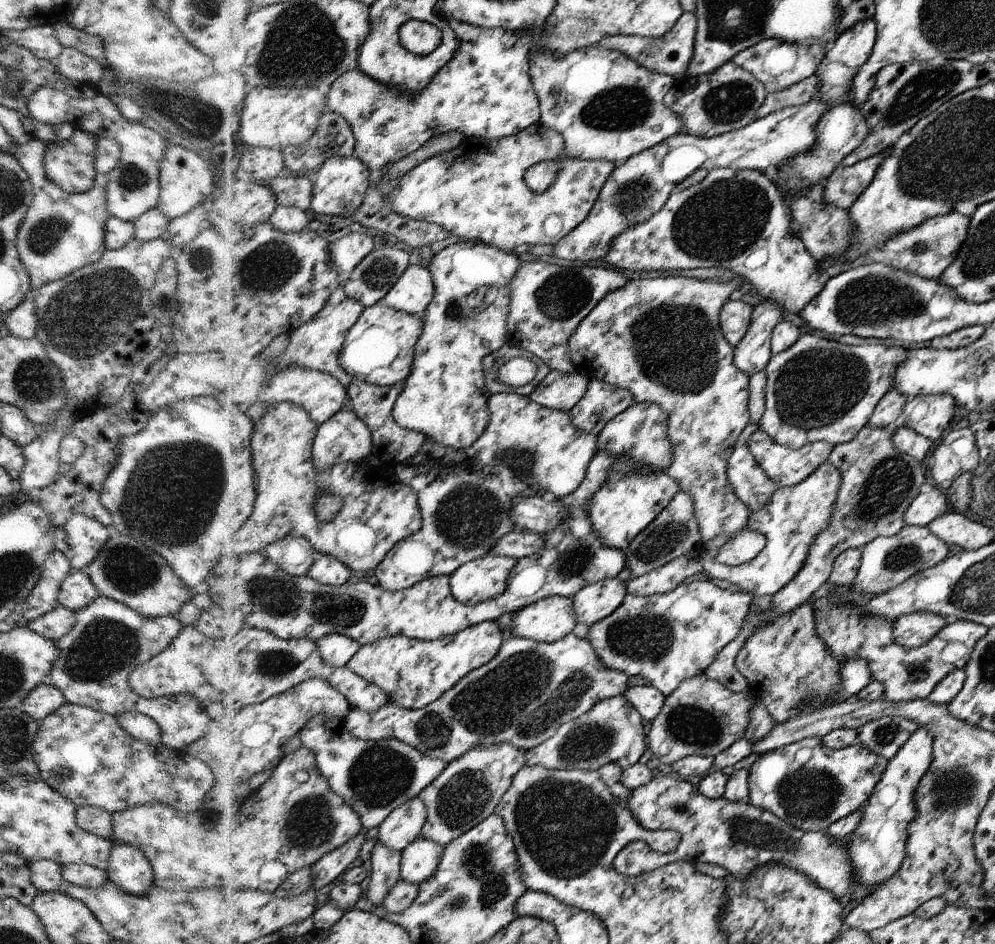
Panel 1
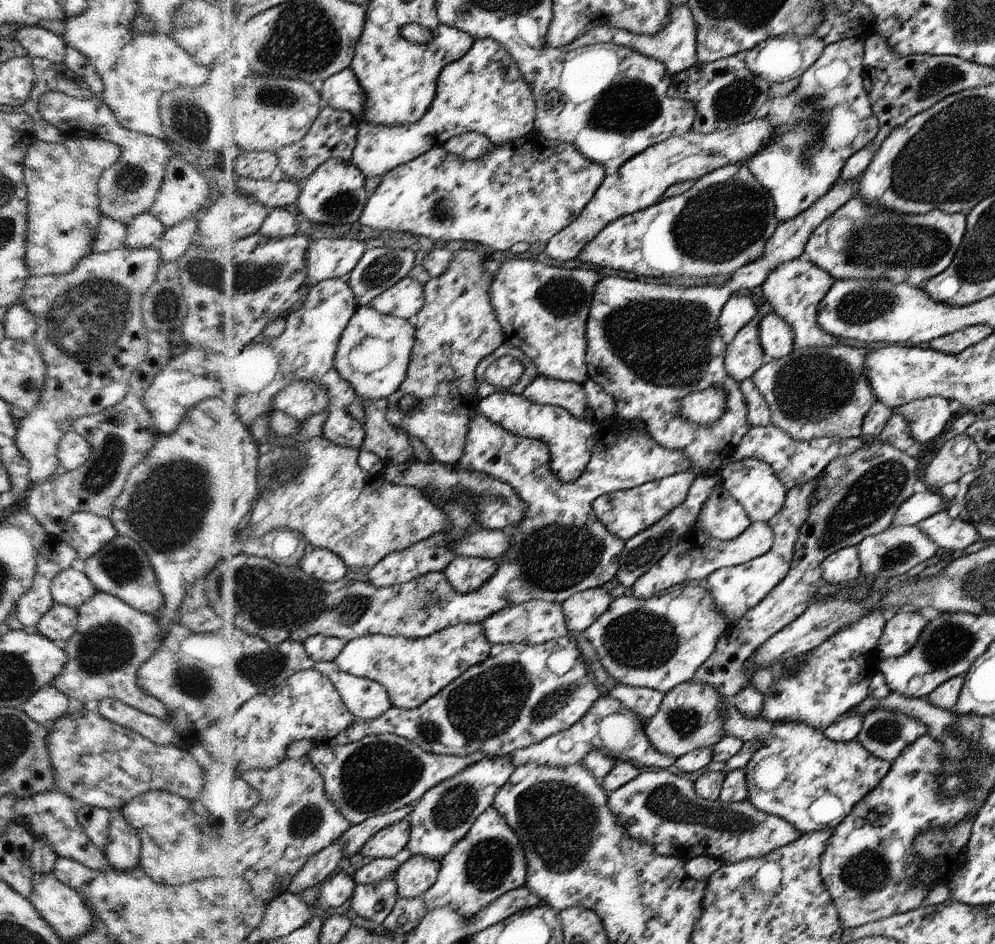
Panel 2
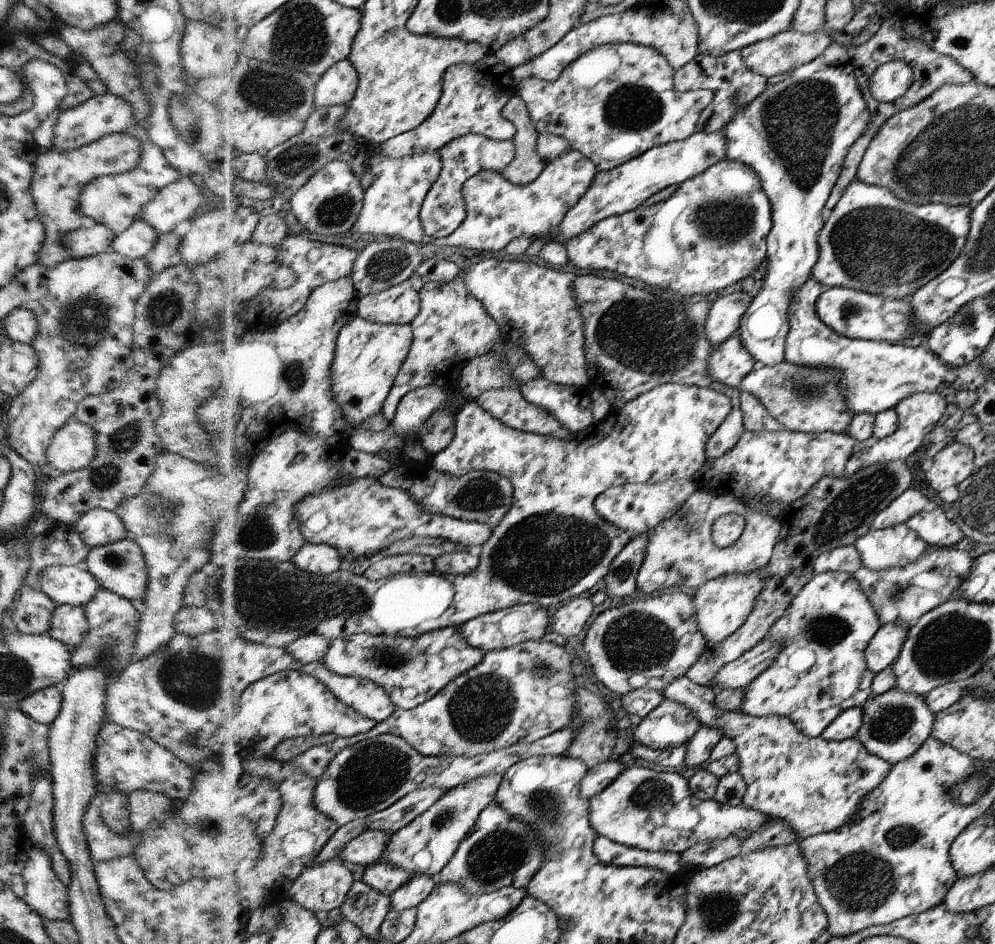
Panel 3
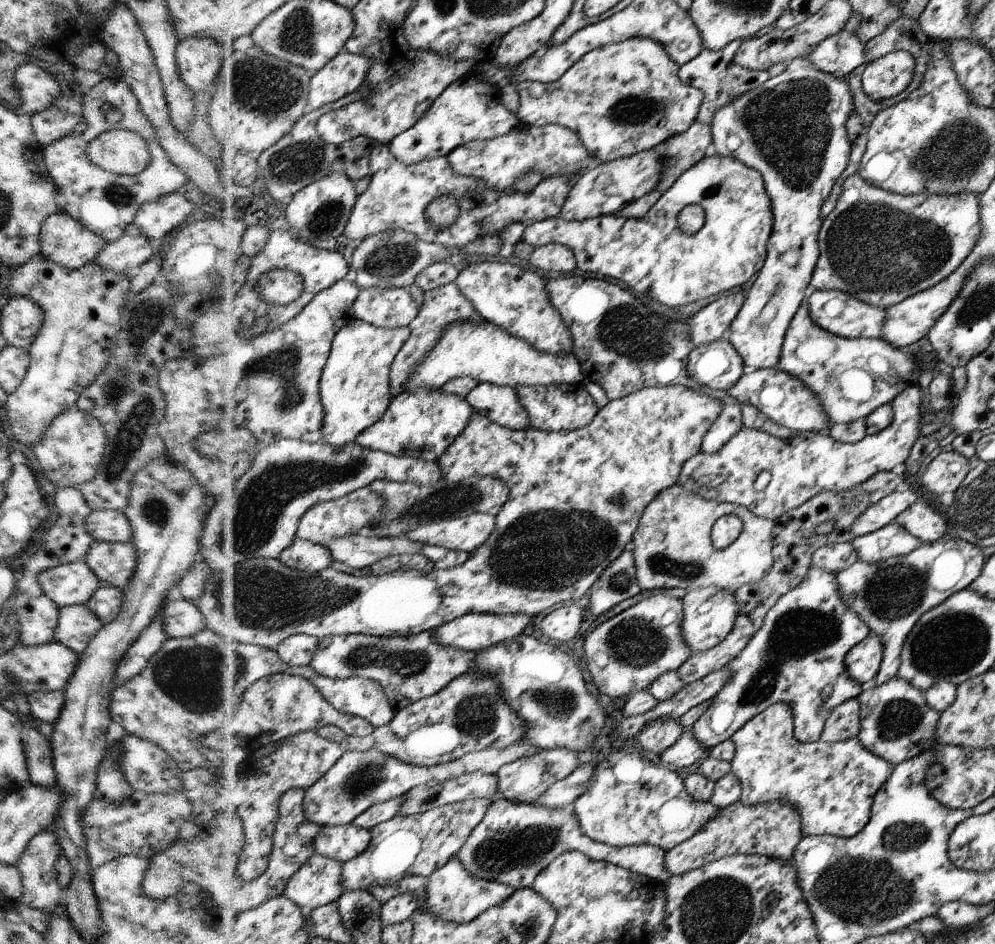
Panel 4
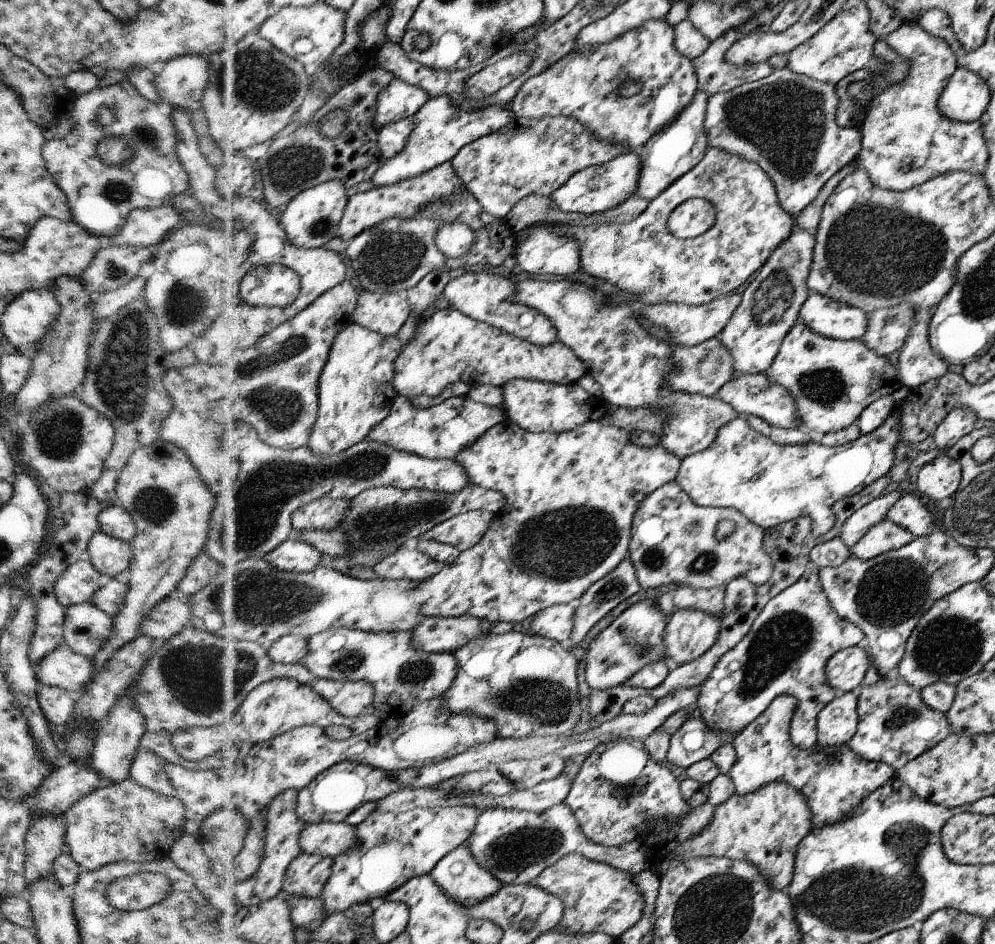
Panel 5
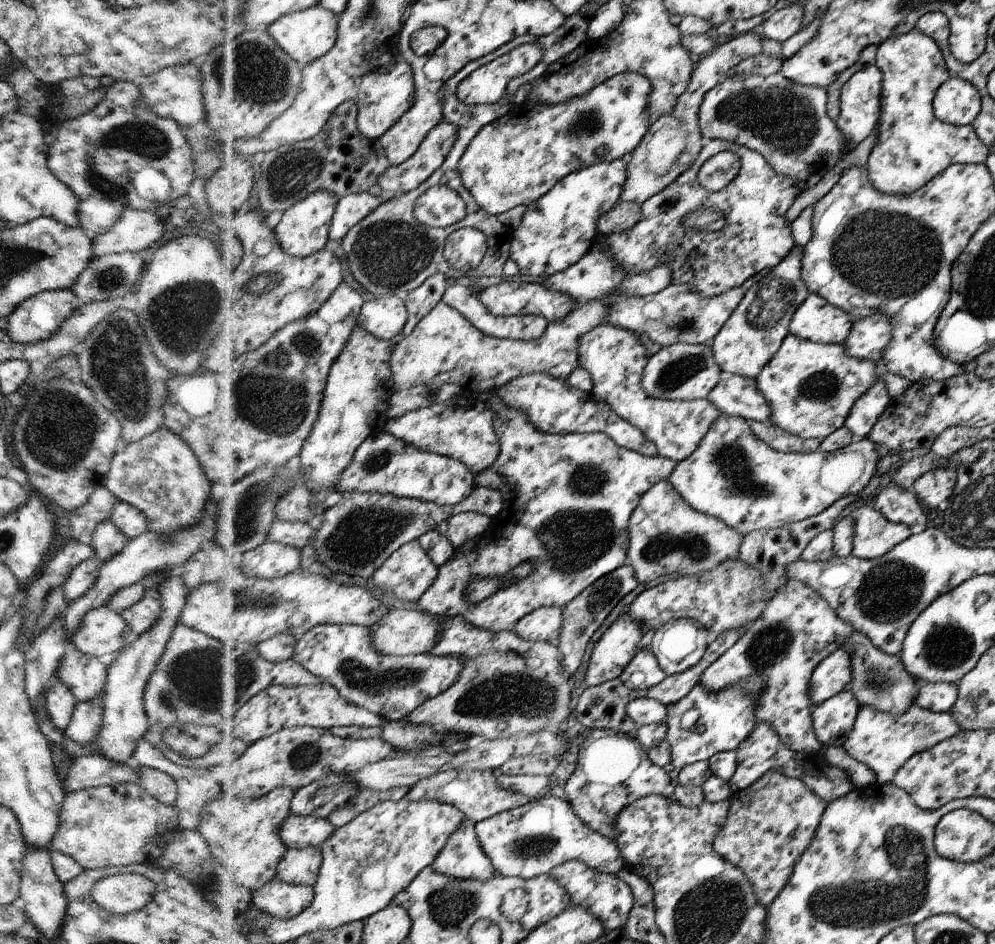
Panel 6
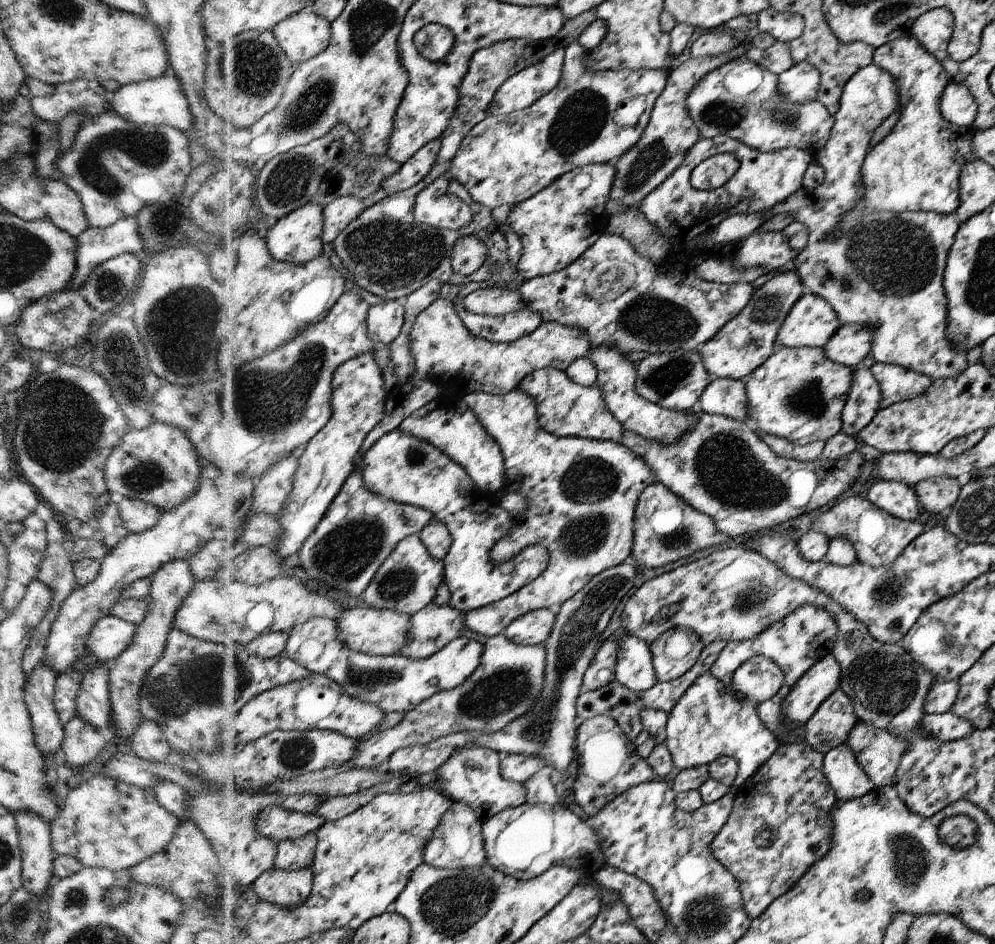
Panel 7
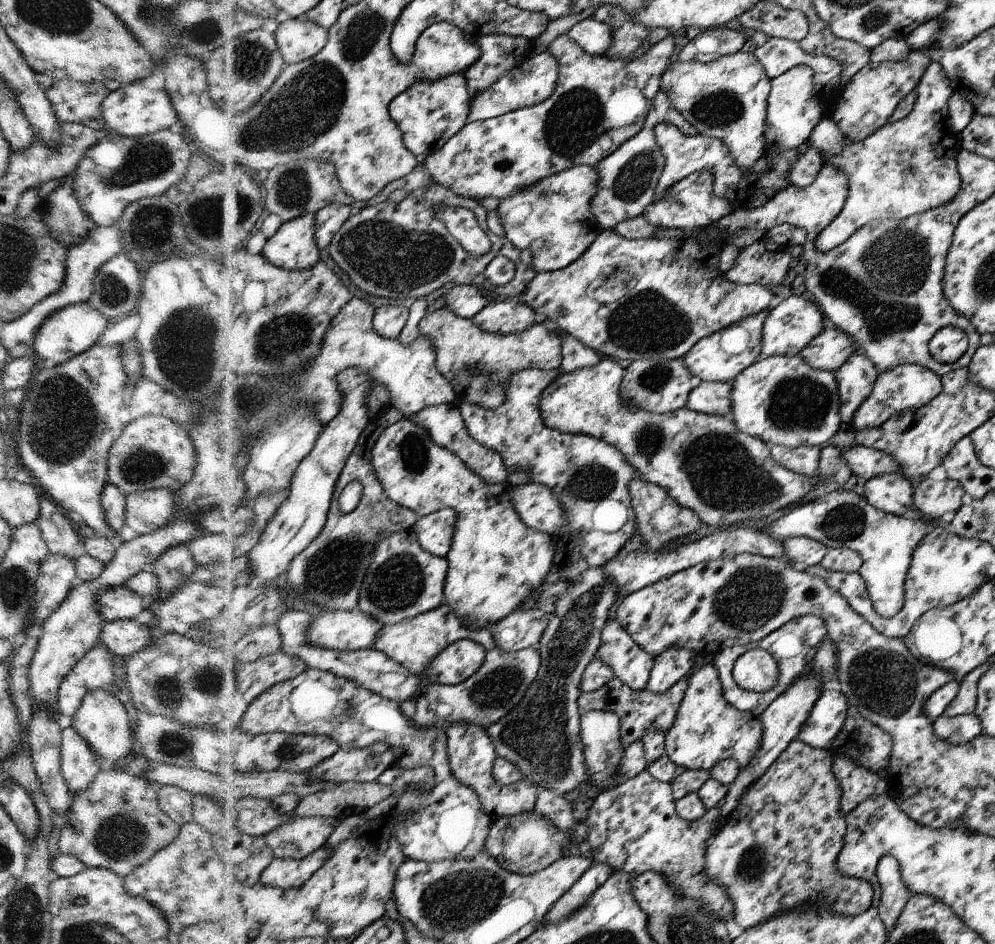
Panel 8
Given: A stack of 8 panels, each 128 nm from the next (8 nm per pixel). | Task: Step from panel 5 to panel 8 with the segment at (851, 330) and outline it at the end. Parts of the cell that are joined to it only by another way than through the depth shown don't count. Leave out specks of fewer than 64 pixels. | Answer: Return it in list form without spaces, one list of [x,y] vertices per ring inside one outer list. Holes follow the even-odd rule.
[[[793,295],[785,299],[777,303],[777,307],[770,311],[764,321],[763,356],[798,355],[826,328],[825,314],[815,302],[806,300],[801,295]]]

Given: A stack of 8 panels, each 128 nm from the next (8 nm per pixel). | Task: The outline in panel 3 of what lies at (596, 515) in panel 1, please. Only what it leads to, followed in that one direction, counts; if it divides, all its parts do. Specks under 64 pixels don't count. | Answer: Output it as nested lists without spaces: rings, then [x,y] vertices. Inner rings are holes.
[[[692,479],[670,480],[654,484],[629,483],[620,487],[610,488],[595,501],[596,509],[599,510],[604,520],[612,522],[616,528],[622,528],[630,532],[630,536],[643,535],[656,524],[668,520],[676,514],[680,504],[688,501],[688,496],[695,492],[696,485]]]

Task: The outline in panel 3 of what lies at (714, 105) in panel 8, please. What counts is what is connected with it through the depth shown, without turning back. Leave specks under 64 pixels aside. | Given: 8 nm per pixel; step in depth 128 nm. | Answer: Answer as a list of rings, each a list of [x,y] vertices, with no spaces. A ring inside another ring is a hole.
[[[832,42],[821,56],[794,68],[782,82],[769,85],[748,106],[740,108],[740,112],[722,128],[728,140],[726,159],[740,162],[758,174],[771,205],[771,230],[766,240],[766,276],[762,280],[761,289],[752,300],[751,307],[748,308],[747,315],[743,317],[738,332],[748,353],[755,357],[759,366],[774,367],[786,359],[787,336],[791,331],[790,306],[796,298],[796,292],[814,274],[819,260],[818,240],[826,222],[827,201],[835,185],[839,183],[851,148],[871,125],[871,114],[863,93],[860,92],[851,52],[852,49]]]

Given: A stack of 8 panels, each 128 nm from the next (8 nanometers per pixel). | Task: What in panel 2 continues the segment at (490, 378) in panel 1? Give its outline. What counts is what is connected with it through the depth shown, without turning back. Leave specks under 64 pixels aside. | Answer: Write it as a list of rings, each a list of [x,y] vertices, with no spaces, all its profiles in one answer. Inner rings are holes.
[[[505,342],[501,346],[498,346],[498,348],[496,348],[496,350],[494,350],[490,356],[482,358],[482,360],[480,360],[476,366],[475,378],[476,384],[478,385],[478,394],[480,400],[491,396],[498,391],[496,386],[491,386],[488,384],[488,382],[486,382],[485,373],[488,369],[488,366],[490,366],[494,360],[498,360],[498,358],[504,357],[505,355],[516,358],[516,360],[518,360],[524,368],[524,372],[522,372],[520,380],[518,380],[516,384],[512,384],[512,386],[506,390],[507,392],[522,395],[524,388],[526,388],[530,382],[533,382],[537,377],[539,377],[536,366],[534,366],[534,362],[532,362],[530,358],[527,358],[521,352],[521,348],[511,342]]]

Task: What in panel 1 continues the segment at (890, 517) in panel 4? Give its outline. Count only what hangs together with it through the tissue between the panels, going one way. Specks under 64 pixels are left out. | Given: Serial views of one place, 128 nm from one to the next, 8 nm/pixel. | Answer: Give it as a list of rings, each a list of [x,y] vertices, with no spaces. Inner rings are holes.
[[[934,489],[930,492],[920,493],[911,506],[907,508],[903,519],[908,525],[919,527],[928,526],[935,518],[948,512],[947,496],[944,491]]]

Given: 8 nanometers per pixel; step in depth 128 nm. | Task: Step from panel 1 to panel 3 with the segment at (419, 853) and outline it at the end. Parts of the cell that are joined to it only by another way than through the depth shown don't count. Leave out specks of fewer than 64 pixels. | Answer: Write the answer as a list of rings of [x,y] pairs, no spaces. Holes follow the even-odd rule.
[[[430,874],[414,875],[414,878],[392,896],[392,908],[396,912],[406,912],[420,907],[436,891],[440,884],[438,876]]]

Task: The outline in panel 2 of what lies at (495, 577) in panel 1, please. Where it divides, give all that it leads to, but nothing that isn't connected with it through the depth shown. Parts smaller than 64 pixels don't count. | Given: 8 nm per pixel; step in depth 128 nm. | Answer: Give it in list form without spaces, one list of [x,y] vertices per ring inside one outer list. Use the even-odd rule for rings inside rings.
[[[460,555],[452,564],[448,564],[444,572],[458,592],[468,594],[478,590],[478,586],[482,586],[490,576],[494,577],[496,570],[496,559]]]

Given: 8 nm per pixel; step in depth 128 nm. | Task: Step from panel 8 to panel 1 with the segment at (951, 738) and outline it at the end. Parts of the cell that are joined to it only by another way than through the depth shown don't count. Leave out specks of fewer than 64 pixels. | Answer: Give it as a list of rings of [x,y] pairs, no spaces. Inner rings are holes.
[[[883,716],[859,728],[857,742],[890,761],[919,727],[909,718]]]

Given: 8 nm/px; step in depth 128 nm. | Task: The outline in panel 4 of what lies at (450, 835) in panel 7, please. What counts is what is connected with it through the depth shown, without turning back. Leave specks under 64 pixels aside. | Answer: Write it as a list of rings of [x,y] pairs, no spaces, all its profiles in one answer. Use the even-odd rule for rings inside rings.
[[[456,856],[445,868],[437,871],[430,880],[427,910],[440,919],[458,925],[471,924],[472,920],[477,919],[490,908],[503,904],[515,892],[515,889],[510,885],[472,877],[466,866],[460,861],[459,856]]]

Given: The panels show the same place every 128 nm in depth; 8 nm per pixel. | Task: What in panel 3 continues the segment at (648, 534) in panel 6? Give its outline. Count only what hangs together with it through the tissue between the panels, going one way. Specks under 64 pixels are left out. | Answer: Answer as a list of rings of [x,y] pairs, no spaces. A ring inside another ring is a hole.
[[[696,488],[695,492],[688,496],[687,503],[680,504],[674,516],[646,532],[648,546],[644,552],[644,562],[640,566],[638,588],[646,594],[684,584],[686,588],[698,590],[704,587],[704,584],[722,576],[744,576],[748,572],[760,572],[770,563],[781,531],[782,522],[764,512],[754,512],[734,494],[712,494]],[[728,514],[743,516],[746,531],[732,547],[720,549],[714,544],[711,533],[716,520]]]

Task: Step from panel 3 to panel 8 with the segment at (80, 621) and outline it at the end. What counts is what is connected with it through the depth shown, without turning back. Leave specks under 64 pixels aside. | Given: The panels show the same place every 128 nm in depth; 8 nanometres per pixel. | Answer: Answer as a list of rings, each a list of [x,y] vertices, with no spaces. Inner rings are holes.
[[[118,619],[104,623],[98,635],[110,654],[125,659],[146,648],[152,637],[154,631],[135,619]]]

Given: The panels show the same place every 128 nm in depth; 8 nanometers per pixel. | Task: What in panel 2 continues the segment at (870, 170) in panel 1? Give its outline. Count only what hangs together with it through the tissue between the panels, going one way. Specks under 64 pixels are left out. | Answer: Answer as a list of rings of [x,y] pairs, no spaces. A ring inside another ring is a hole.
[[[860,179],[842,180],[832,187],[832,190],[822,199],[816,200],[812,208],[808,208],[803,215],[795,219],[782,222],[774,230],[774,235],[767,244],[763,256],[737,270],[724,284],[700,284],[700,286],[666,286],[666,284],[654,284],[642,279],[628,280],[620,276],[606,276],[600,280],[592,296],[590,319],[587,321],[587,368],[589,378],[600,384],[607,393],[615,398],[615,418],[620,421],[643,422],[659,444],[671,450],[686,452],[692,464],[700,470],[698,475],[720,475],[724,467],[735,455],[736,450],[743,441],[743,437],[750,431],[747,422],[747,402],[743,396],[742,385],[735,380],[726,370],[724,360],[727,355],[727,346],[719,334],[719,315],[723,311],[724,304],[731,299],[738,290],[752,290],[764,284],[768,274],[782,262],[790,262],[796,258],[802,258],[807,247],[811,233],[823,224],[824,220],[835,215],[844,204],[851,200],[859,192]],[[706,388],[720,388],[726,396],[726,411],[712,423],[712,426],[696,426],[690,424],[680,416],[680,400],[686,394],[692,394],[696,390]],[[720,493],[708,496],[697,520],[698,528],[710,533],[712,540],[722,541],[726,545],[741,539],[752,524],[744,508],[732,496],[721,496]]]

